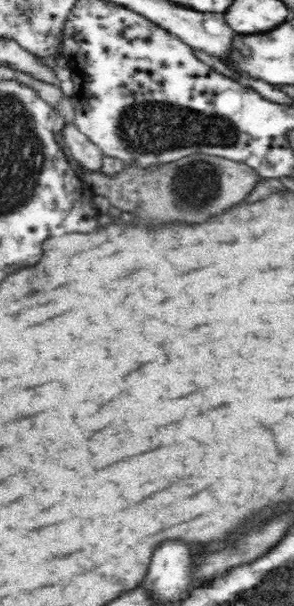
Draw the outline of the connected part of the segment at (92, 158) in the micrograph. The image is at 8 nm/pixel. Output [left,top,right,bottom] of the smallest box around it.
[63,124,103,171]

